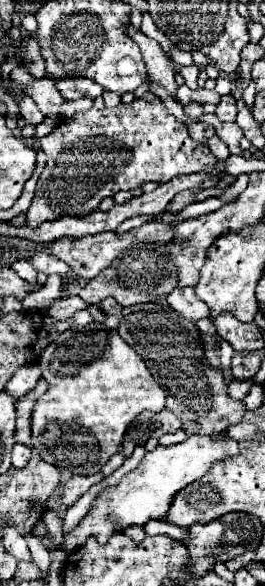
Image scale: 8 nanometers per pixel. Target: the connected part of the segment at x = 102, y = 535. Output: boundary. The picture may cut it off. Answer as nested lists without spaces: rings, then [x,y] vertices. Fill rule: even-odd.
[[[225,434],[213,438],[189,436],[181,444],[157,446],[155,450],[147,452],[141,464],[133,472],[125,474],[117,486],[105,488],[95,496],[87,516],[77,524],[75,530],[65,534],[63,550],[73,552],[81,548],[89,536],[97,538],[99,544],[105,544],[113,534],[123,532],[129,526],[145,526],[149,520],[165,520],[165,514],[169,512],[173,498],[179,490],[185,488],[185,484],[191,484],[197,478],[201,478],[213,466],[213,462],[237,454],[237,442],[229,440]]]

